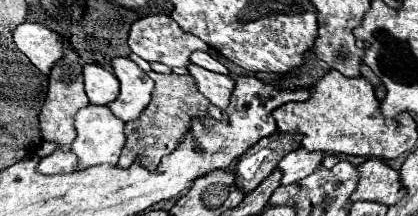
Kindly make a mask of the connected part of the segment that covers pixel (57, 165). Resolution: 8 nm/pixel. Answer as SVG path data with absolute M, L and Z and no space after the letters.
M56 149L52 155L40 159L38 173L56 175L56 173L72 173L76 169L76 155L66 149Z

